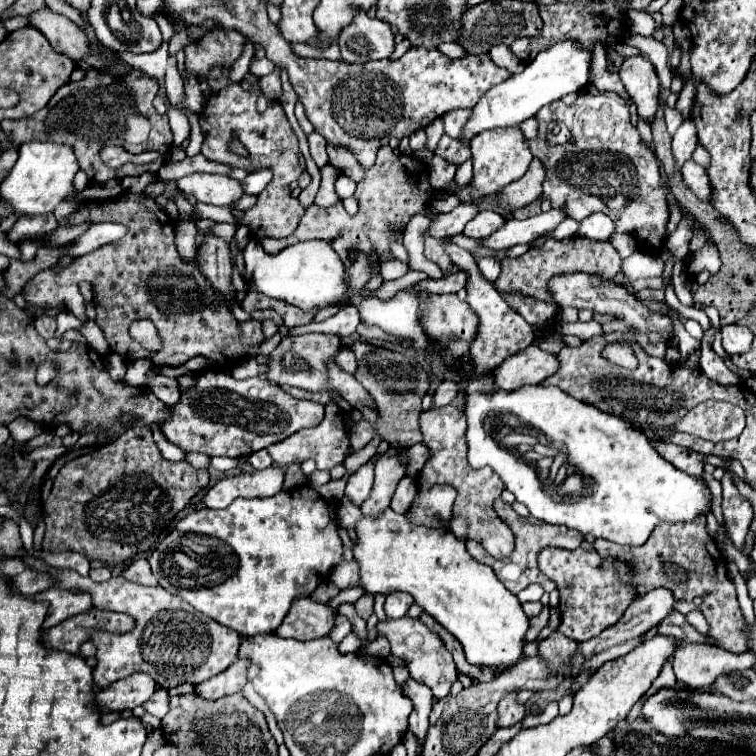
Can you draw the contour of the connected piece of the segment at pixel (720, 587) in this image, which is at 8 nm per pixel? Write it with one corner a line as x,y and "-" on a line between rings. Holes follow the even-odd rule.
700,514
690,522
660,522
650,538
642,546
618,546
614,542
606,542
602,538
594,540
594,546
602,552
602,556
616,556
620,560
626,560
630,568
636,572
634,574
634,584
638,586
640,596
646,594
648,590
654,590
658,586
666,586
674,590
676,596
676,610
682,614
688,614
690,610
698,608
706,616
710,624
710,636
718,642
720,648
728,652
746,652
746,638
742,634
744,628
744,618
742,610
736,600
736,588
732,580
728,578
726,570
726,560
722,560
722,552
718,552
714,538
708,534
706,528
706,518
-
674,564
680,566
686,574
686,582
674,582
670,576
666,576
664,566
-
694,598
702,598
702,604
696,606

